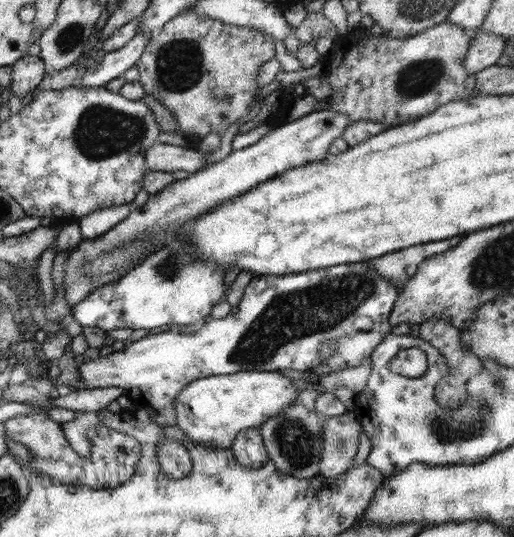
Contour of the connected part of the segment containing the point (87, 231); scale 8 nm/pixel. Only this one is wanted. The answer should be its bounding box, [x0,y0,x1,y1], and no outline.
[77,202,137,240]

